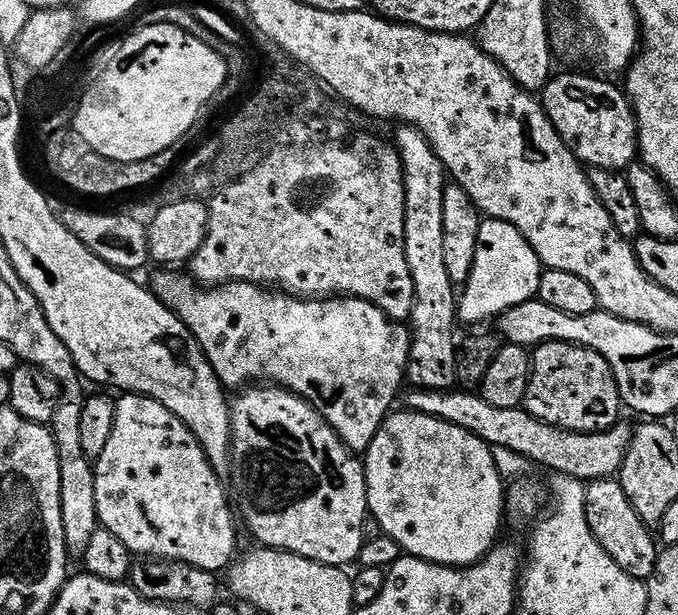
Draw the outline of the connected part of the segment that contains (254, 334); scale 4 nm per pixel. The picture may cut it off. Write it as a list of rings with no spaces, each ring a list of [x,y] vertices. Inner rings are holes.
[[[160,270],[156,276],[156,284],[154,283],[154,291],[159,296],[167,308],[172,309],[177,316],[183,320],[184,325],[192,332],[200,332],[198,341],[204,340],[204,344],[200,347],[208,348],[206,352],[212,352],[212,358],[208,361],[212,365],[212,371],[221,381],[227,380],[244,380],[247,376],[269,376],[269,381],[275,382],[277,385],[283,386],[296,393],[297,396],[303,396],[309,402],[316,402],[321,396],[324,399],[323,415],[329,424],[336,429],[340,437],[344,439],[344,444],[351,448],[357,454],[367,453],[368,447],[371,446],[371,440],[374,438],[376,431],[388,416],[390,409],[393,407],[392,399],[400,392],[400,383],[404,384],[406,380],[406,360],[403,355],[409,351],[410,337],[408,332],[395,320],[388,319],[386,313],[372,305],[366,300],[358,300],[353,296],[341,295],[339,298],[301,298],[299,295],[289,294],[284,290],[273,290],[268,286],[258,284],[222,284],[219,286],[201,286],[191,275],[179,276],[176,270]]]

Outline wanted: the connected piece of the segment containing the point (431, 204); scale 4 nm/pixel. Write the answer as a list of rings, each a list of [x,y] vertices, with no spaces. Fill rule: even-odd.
[[[399,125],[396,149],[403,162],[405,182],[405,250],[411,278],[415,283],[416,301],[412,303],[411,323],[416,328],[436,329],[457,323],[458,288],[446,270],[444,256],[444,223],[442,202],[447,189],[448,172],[440,156],[430,147],[425,136],[414,127]]]

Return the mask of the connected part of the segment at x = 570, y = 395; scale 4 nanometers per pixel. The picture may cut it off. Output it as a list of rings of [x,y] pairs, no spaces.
[[[568,342],[553,343],[549,356],[547,347],[535,349],[523,407],[532,416],[565,432],[606,432],[616,427],[622,401],[614,370],[610,370],[602,354],[591,348],[564,343]]]

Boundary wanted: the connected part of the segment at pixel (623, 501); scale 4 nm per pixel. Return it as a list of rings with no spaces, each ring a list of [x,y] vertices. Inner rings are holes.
[[[619,479],[594,480],[587,485],[586,503],[588,520],[604,549],[616,559],[618,566],[625,568],[631,576],[648,578],[653,575],[658,555],[658,540],[653,529],[645,524],[637,512],[629,489],[619,484]]]

